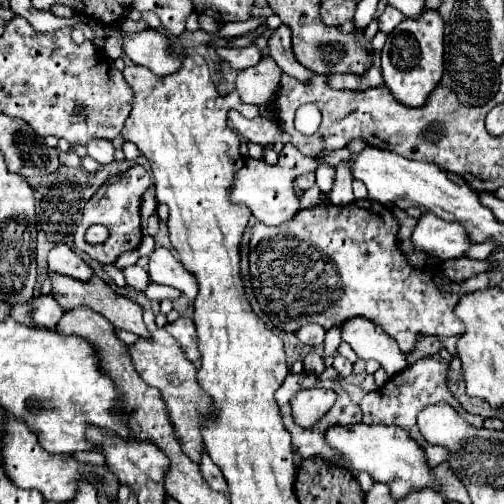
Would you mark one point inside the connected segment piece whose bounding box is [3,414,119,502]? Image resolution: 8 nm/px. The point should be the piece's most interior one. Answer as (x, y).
(28, 465)

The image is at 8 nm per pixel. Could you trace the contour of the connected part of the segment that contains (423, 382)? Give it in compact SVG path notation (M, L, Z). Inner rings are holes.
M417 360L413 366L407 366L405 370L401 370L397 376L391 376L389 382L371 392L371 394L365 394L363 398L363 422L365 424L383 424L383 426L399 426L399 428L405 428L409 432L409 436L419 444L419 448L425 452L425 458L427 458L427 464L429 466L437 466L441 462L447 460L447 452L441 448L441 446L434 446L427 444L425 440L421 440L421 434L417 430L417 414L421 408L429 406L429 404L435 404L435 402L447 402L451 404L469 424L473 426L483 426L485 418L483 416L475 416L475 414L469 414L467 410L463 410L463 406L453 398L453 394L449 392L447 388L447 364L445 362L437 362L437 360Z

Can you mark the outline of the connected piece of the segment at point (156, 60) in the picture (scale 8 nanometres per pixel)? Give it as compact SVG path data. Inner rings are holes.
M109 24L109 26L103 26L103 32L107 38L113 34L121 34L123 52L135 64L153 70L157 76L177 72L177 68L181 66L181 60L177 56L171 56L169 40L165 38L165 34L161 34L155 28L145 28L141 32L123 36L123 30L119 24Z

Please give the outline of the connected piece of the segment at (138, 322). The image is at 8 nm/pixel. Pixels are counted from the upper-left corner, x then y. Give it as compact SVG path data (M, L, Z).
M49 274L49 280L51 280L51 294L53 298L57 300L57 304L61 304L63 310L71 310L75 306L89 306L93 308L95 312L99 312L103 318L107 318L115 328L123 328L123 330L129 330L137 336L149 336L145 324L143 324L143 310L137 302L125 298L125 296L119 296L115 294L99 276L93 276L93 280L87 280L87 282L81 282L81 280L73 280L69 276L61 276L61 274Z

